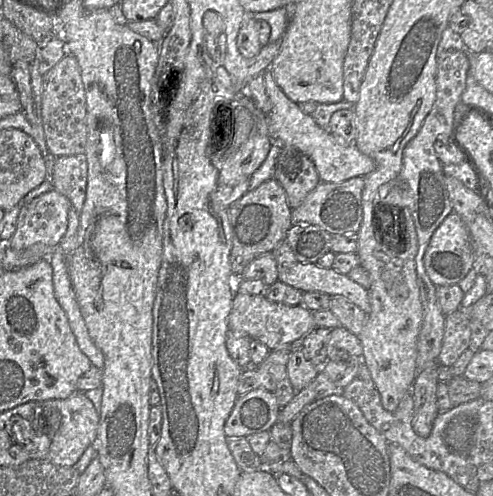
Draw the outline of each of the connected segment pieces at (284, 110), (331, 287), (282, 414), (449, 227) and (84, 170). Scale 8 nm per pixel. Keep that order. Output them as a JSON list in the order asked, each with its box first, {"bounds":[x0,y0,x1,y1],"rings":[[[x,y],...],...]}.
[{"bounds":[263,67,375,183],"rings":[[[271,67],[263,72],[266,93],[273,109],[267,115],[268,135],[273,142],[290,145],[307,155],[315,164],[321,182],[340,183],[353,177],[365,177],[375,169],[374,161],[361,153],[354,143],[345,143],[321,128],[311,115],[304,113],[299,105],[289,99],[276,83]]]},{"bounds":[278,261,371,315],"rings":[[[299,261],[292,266],[278,265],[278,280],[302,292],[344,296],[367,315],[371,312],[368,290],[332,267],[322,268],[316,263]]]},{"bounds":[278,371,343,424],"rings":[[[320,371],[313,381],[301,391],[296,392],[294,398],[280,409],[278,422],[291,424],[305,406],[330,395],[342,395],[343,388],[337,386]]]},{"bounds":[424,212,473,287],"rings":[[[455,212],[450,213],[433,233],[424,254],[424,266],[436,287],[458,284],[473,268],[470,236],[464,221]]]},{"bounds":[53,154,88,214],"rings":[[[85,154],[56,157],[53,187],[66,196],[79,214],[86,199],[88,165]]]}]

